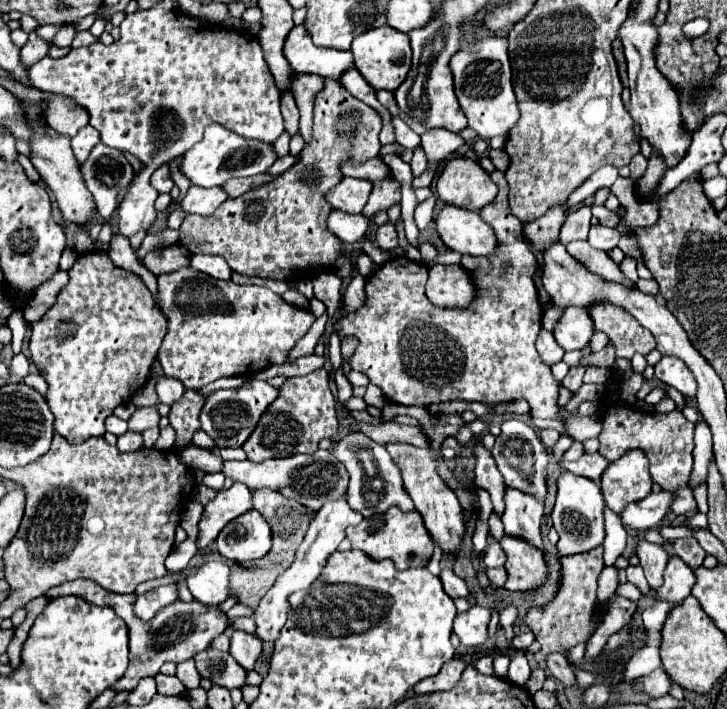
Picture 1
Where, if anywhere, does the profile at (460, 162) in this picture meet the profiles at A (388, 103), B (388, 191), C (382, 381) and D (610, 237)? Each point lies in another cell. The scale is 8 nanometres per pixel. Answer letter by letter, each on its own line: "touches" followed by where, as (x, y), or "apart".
A: apart
B: apart
C: touches (495, 195)
D: apart

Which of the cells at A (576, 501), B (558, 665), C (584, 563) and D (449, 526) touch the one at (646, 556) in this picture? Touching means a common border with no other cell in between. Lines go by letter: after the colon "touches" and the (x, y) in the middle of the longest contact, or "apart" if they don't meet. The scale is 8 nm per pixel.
A: apart
B: apart
C: apart
D: apart

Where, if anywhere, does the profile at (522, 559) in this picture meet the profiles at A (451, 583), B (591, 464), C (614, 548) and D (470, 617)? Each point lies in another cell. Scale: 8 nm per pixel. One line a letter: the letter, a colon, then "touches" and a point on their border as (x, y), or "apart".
A: apart
B: apart
C: apart
D: apart

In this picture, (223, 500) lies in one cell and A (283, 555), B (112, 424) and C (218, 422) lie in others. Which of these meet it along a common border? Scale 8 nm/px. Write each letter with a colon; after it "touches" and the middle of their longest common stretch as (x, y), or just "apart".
A: touches (252, 499)
B: apart
C: apart

